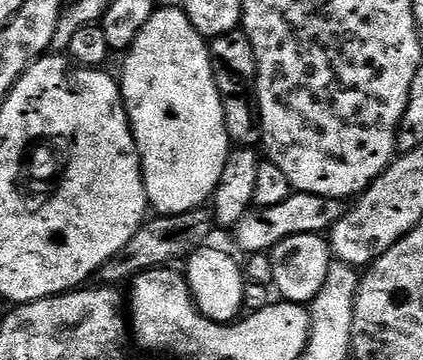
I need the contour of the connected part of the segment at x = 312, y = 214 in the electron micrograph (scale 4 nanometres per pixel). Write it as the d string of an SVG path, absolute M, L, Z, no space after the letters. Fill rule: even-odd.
M295 192L275 206L256 207L247 212L234 226L235 244L243 251L243 254L270 253L272 248L290 236L297 234L317 236L326 233L342 218L344 211L345 204L342 199L333 196L318 196L308 192Z

